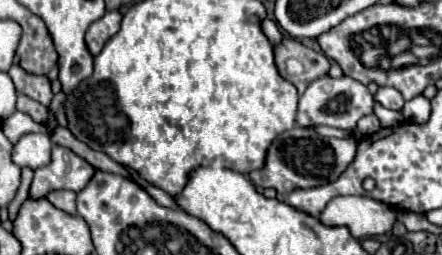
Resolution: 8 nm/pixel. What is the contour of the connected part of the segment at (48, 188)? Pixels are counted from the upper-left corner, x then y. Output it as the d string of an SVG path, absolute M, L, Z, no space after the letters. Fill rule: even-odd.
M52 145L52 159L48 167L38 167L34 171L30 199L42 199L48 197L48 193L60 189L80 191L90 181L92 175L94 175L92 165L82 161L70 149Z

